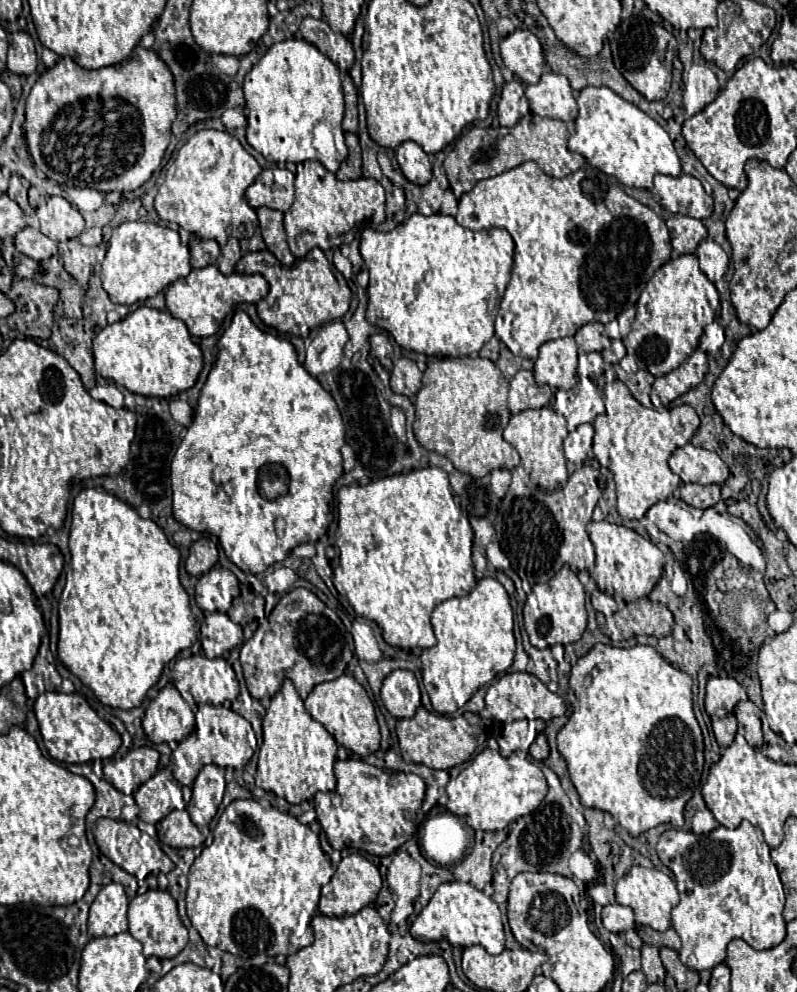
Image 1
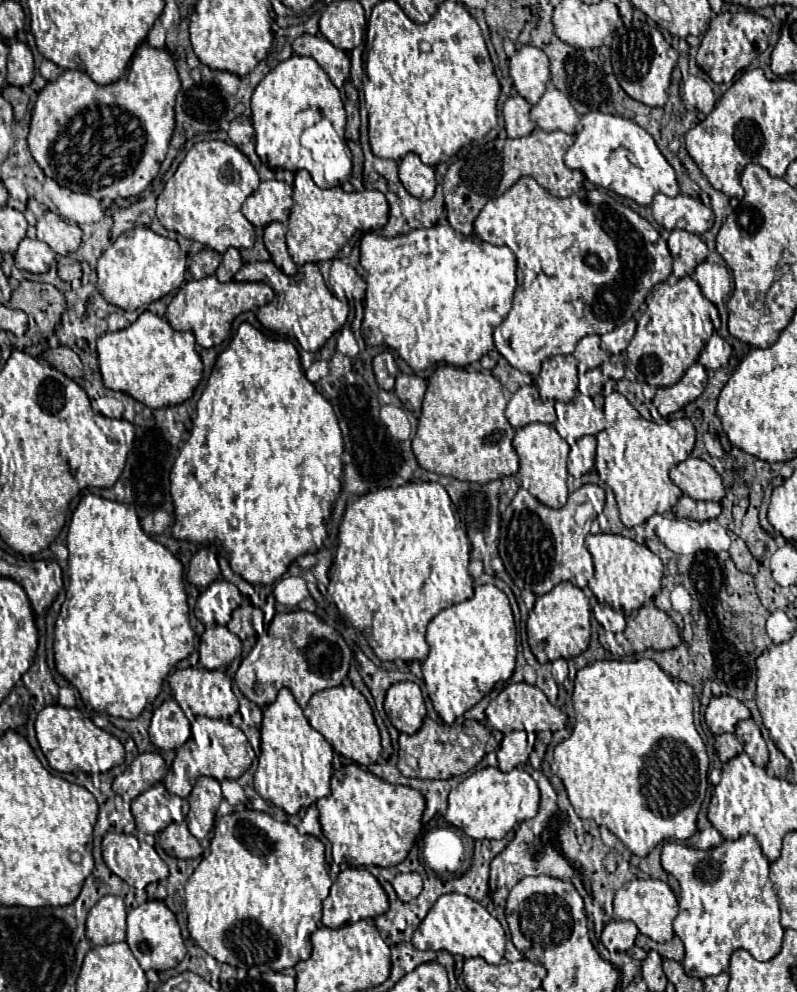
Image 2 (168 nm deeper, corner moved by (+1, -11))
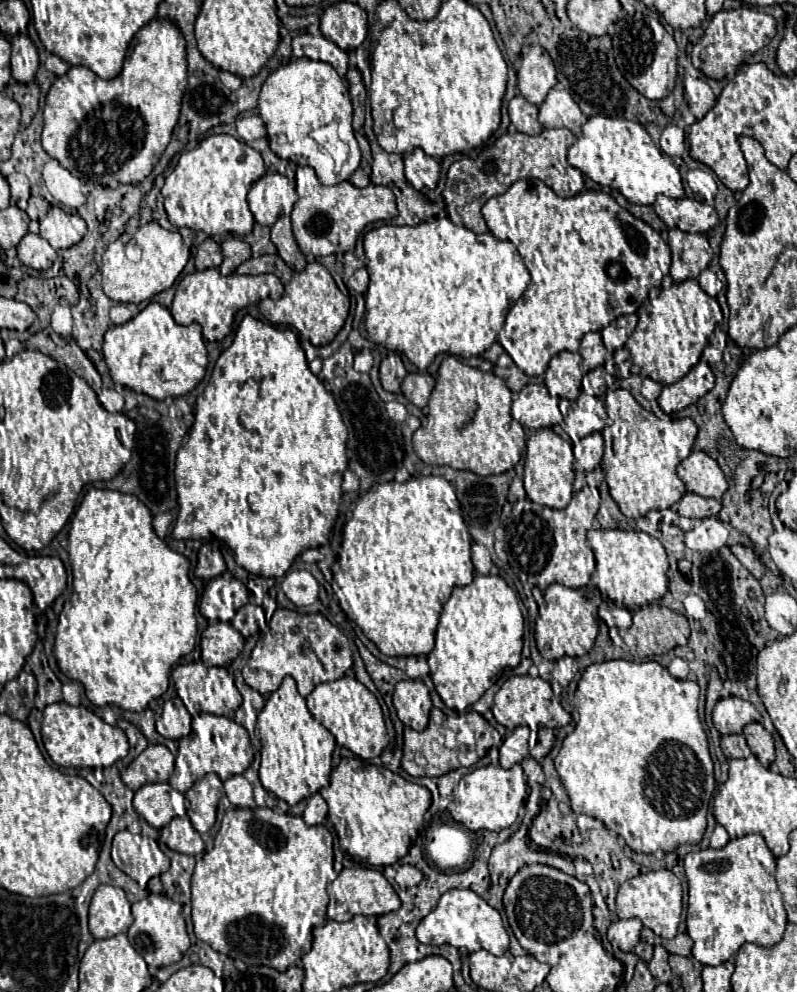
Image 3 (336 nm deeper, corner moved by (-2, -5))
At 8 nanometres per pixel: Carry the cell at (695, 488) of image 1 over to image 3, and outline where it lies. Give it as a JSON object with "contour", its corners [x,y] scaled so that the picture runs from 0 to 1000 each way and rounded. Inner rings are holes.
{"contour":[[[862,496],[852,508],[849,508],[849,516],[854,520],[862,522],[887,522],[887,520],[897,520],[905,514],[905,506],[897,502],[882,502],[877,498]]]}

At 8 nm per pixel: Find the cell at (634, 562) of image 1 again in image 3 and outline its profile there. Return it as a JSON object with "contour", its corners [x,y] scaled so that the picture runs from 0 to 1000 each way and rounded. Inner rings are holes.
{"contour":[[[739,534],[737,546],[747,556],[749,573],[742,581],[742,587],[752,593],[754,601],[764,603],[787,615],[799,615],[809,607],[819,607],[834,601],[837,597],[837,558],[832,548],[809,538],[809,536],[787,536],[787,534]]]}

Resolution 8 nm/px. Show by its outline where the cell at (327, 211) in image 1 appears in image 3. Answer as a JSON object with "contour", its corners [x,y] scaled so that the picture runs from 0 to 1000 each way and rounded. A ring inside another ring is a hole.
{"contour":[[[390,167],[373,169],[373,196],[375,202],[368,208],[368,236],[385,260],[400,260],[425,254],[443,254],[445,242],[460,226],[473,222],[488,222],[498,216],[496,198],[486,188],[458,188],[445,190],[440,183],[425,183],[420,188],[408,188],[400,183]]]}

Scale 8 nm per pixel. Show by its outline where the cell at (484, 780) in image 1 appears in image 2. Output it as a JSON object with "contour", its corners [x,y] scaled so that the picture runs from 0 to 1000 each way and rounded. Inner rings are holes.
{"contour":[[[605,774],[590,780],[582,788],[567,794],[562,802],[560,827],[577,835],[595,847],[605,845],[632,845],[647,831],[673,823],[678,810],[678,798],[670,790],[670,784],[655,776],[645,774],[642,778],[630,778],[625,774]]]}

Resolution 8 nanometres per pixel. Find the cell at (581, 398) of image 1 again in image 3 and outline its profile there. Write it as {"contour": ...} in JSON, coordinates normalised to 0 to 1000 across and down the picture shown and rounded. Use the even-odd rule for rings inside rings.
{"contour":[[[729,395],[721,405],[704,402],[701,412],[709,424],[709,435],[718,447],[737,438],[754,434],[767,423],[762,418],[758,405],[747,399]]]}

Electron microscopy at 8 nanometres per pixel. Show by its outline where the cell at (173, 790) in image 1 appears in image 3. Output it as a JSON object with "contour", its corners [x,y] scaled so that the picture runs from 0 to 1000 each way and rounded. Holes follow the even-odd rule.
{"contour":[[[182,790],[169,798],[167,815],[187,833],[205,835],[217,825],[233,822],[233,804],[230,799],[218,796],[212,790]]]}

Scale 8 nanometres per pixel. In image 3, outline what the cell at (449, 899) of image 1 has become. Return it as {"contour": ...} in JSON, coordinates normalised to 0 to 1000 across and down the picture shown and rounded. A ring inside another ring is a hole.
{"contour":[[[576,895],[558,899],[551,905],[548,913],[528,927],[528,931],[523,933],[523,948],[528,952],[546,952],[546,954],[566,952],[571,956],[586,956],[588,960],[611,958],[621,964],[631,964],[639,956],[639,942],[631,933],[629,921],[593,897],[576,897]]]}

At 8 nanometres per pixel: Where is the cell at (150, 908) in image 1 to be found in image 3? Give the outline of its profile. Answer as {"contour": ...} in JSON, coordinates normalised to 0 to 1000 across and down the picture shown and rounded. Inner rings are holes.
{"contour":[[[187,901],[184,905],[169,909],[164,913],[164,919],[167,919],[167,931],[162,933],[159,944],[164,954],[182,966],[187,974],[202,976],[202,974],[220,972],[230,966],[240,950],[235,944],[230,921],[227,921],[227,911],[217,909],[207,901]]]}

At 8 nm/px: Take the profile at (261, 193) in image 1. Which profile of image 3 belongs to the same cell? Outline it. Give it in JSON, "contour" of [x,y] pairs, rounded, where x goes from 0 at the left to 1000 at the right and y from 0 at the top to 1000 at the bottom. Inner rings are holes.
{"contour":[[[332,175],[315,185],[310,196],[312,210],[325,226],[340,228],[348,220],[363,218],[373,204],[370,188],[353,175]]]}

